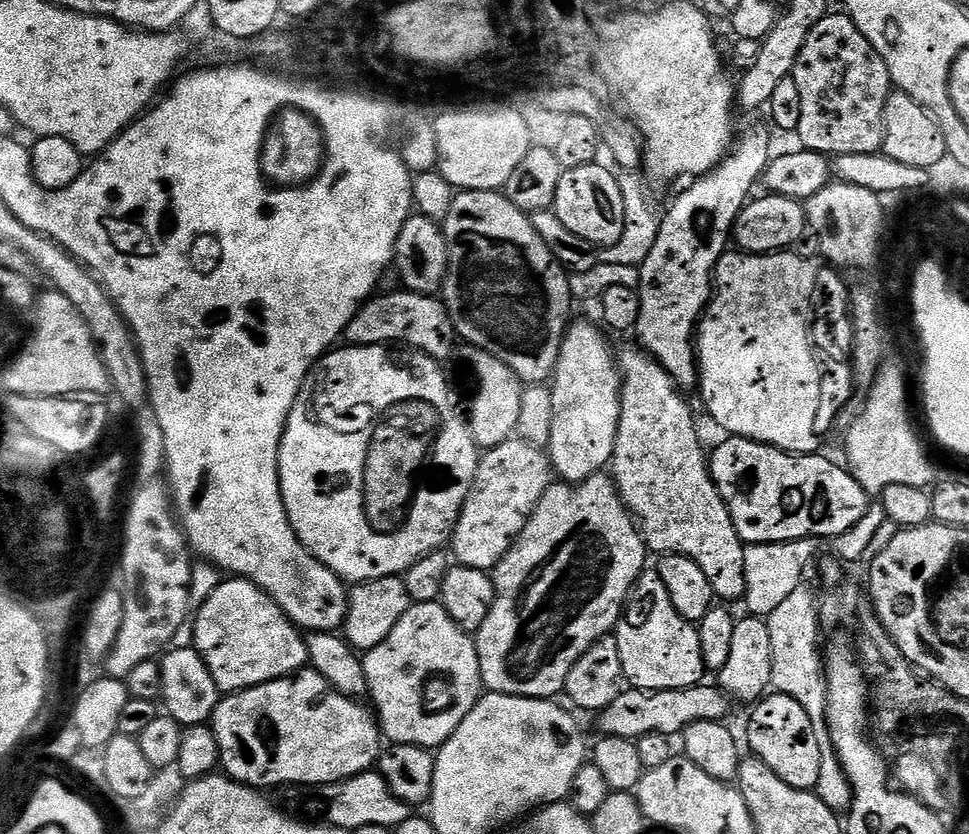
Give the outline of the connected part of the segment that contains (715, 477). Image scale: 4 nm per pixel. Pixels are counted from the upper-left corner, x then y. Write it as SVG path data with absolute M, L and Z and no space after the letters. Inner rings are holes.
M728 436L724 438L724 441L713 452L711 449L708 470L712 473L712 480L716 484L718 494L726 502L726 506L730 510L730 518L734 522L734 526L738 530L738 534L745 545L786 543L794 540L821 538L820 536L826 537L826 540L833 540L838 535L850 530L850 528L861 520L862 516L867 512L870 503L870 494L862 486L859 486L852 473L841 463L840 465L834 464L830 459L820 455L816 452L798 455L791 452L783 452L780 448L771 448L769 444L759 444L741 436Z

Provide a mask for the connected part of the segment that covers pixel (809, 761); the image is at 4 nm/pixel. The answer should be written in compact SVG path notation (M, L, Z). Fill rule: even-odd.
M775 691L765 695L753 708L756 709L748 720L747 751L774 770L787 786L815 789L818 774L822 774L822 752L810 715L794 698Z

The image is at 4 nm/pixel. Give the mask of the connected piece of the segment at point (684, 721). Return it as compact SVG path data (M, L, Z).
M701 682L689 688L644 692L641 688L629 687L621 692L610 706L598 713L600 732L605 736L617 736L627 740L639 740L642 736L658 733L669 738L679 737L694 722L727 721L729 697L719 687L711 688L708 682Z

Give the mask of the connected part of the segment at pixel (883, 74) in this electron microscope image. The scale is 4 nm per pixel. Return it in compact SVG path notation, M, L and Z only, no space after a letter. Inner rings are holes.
M829 14L820 19L818 26L814 26L810 34L806 34L806 42L802 42L802 50L794 62L791 78L794 86L798 86L802 102L802 115L795 135L800 136L801 149L820 152L829 158L850 154L874 155L884 147L886 102L894 85L882 54L878 54L878 50L870 46L862 30L858 30L856 23L847 14L839 15Z

